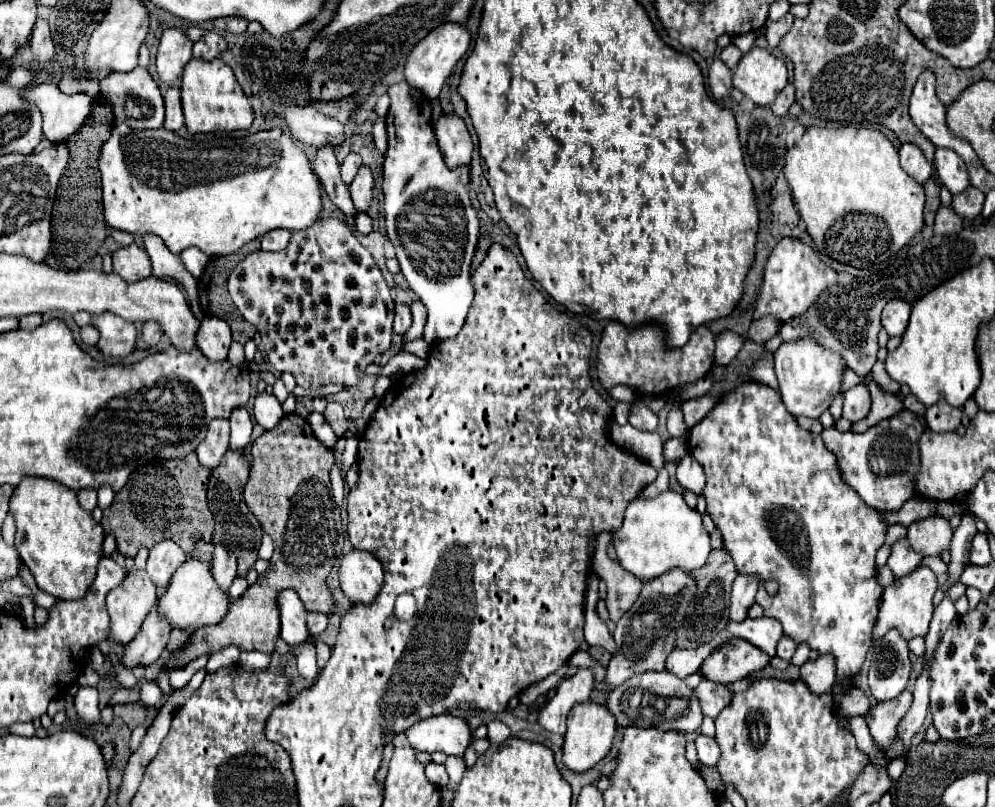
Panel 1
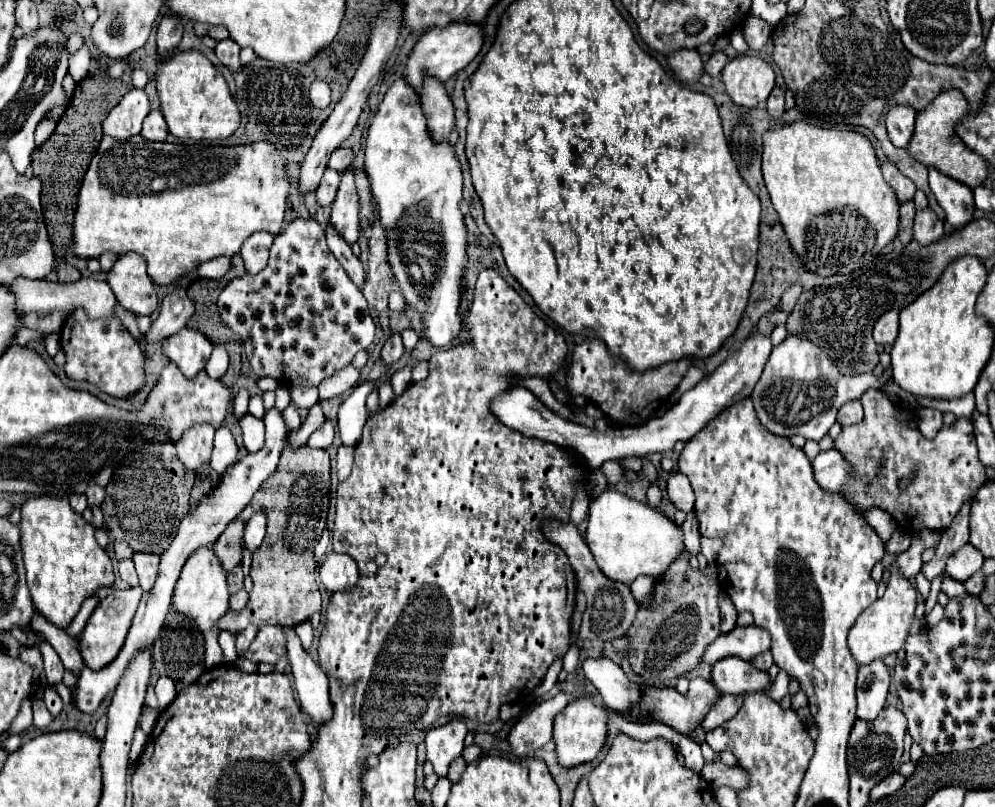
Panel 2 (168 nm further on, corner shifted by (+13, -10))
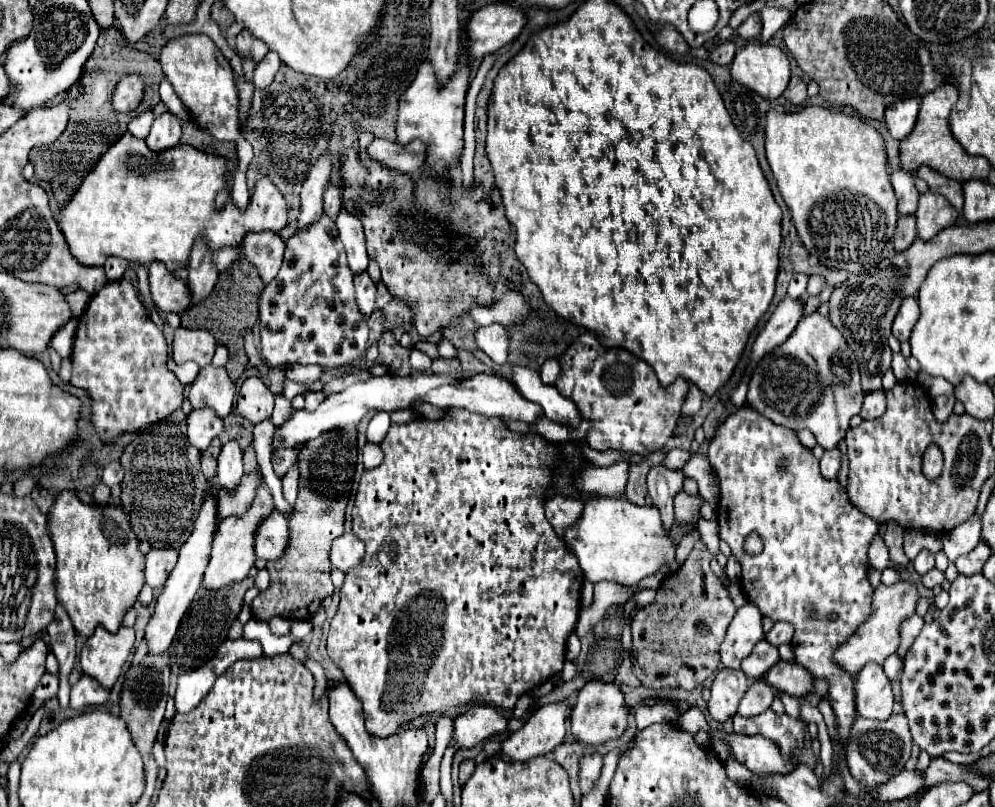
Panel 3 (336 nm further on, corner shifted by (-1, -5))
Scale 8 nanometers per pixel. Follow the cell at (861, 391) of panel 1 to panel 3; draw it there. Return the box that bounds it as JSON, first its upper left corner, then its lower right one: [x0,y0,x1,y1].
[860,390,886,420]

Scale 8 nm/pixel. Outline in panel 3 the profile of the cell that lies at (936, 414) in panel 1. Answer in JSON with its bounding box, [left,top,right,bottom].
[932,396,956,422]

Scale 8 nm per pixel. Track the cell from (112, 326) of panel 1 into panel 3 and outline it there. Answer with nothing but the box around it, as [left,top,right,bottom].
[72,280,184,440]

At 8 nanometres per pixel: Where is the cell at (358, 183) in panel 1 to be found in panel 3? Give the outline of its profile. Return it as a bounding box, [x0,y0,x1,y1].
[336,210,368,272]

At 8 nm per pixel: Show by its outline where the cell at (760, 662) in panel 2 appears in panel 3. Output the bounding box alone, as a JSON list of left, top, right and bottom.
[742,642,780,680]

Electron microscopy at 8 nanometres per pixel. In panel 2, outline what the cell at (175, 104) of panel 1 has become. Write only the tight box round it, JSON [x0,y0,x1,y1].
[140,111,168,141]

